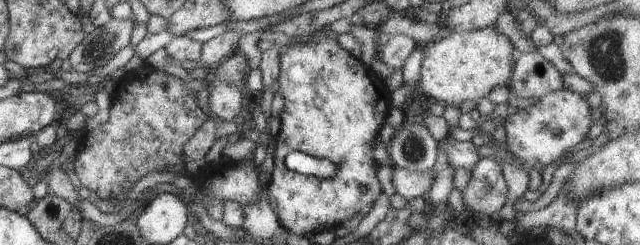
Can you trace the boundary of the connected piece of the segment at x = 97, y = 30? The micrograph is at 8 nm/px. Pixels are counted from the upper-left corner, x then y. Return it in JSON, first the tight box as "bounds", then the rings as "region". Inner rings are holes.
{"bounds":[67,17,134,73],"region":[[[134,17],[124,20],[110,18],[103,26],[94,26],[70,51],[67,57],[70,71],[85,73],[104,65],[129,44],[134,20]]]}

